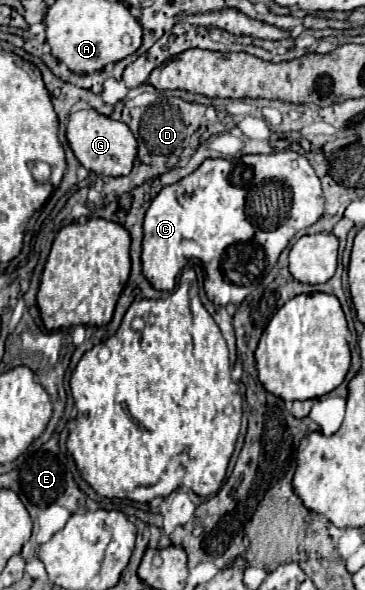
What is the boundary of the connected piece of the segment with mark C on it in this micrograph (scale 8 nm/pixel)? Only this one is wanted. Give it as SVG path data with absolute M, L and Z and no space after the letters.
M274 152L274 154L246 154L238 160L224 160L224 158L216 158L216 160L204 160L200 164L198 170L194 170L190 176L182 178L180 182L172 184L172 186L166 186L160 190L160 194L152 200L148 212L146 212L146 218L144 218L144 242L142 242L142 264L144 264L144 276L150 280L150 284L156 288L156 290L172 290L174 284L176 284L176 276L180 274L180 268L184 268L186 264L202 264L204 270L206 270L206 280L204 280L204 290L206 290L206 296L216 304L216 306L226 306L226 304L240 304L256 286L258 282L264 278L264 274L274 268L274 264L278 262L278 256L280 252L288 246L290 238L298 232L298 230L304 230L312 224L316 224L320 220L324 212L324 196L322 196L322 186L320 186L320 180L314 172L314 168L310 166L310 162L298 154L298 152Z

